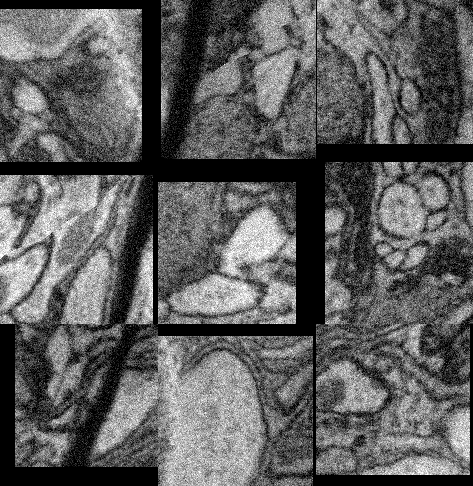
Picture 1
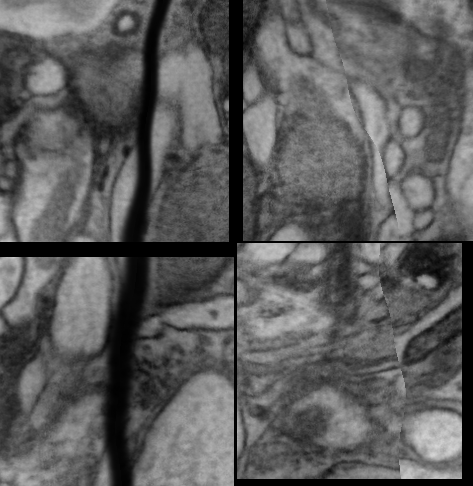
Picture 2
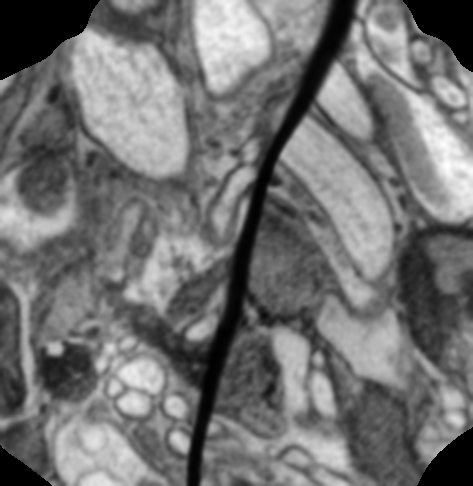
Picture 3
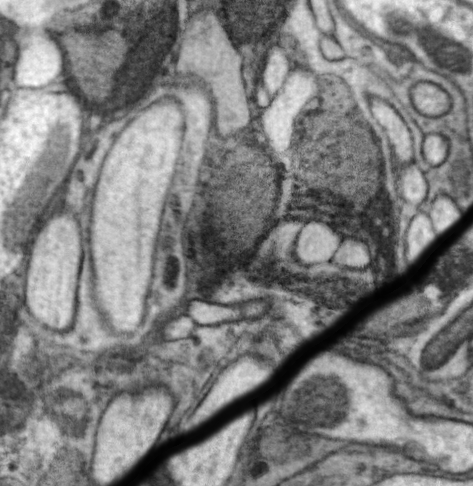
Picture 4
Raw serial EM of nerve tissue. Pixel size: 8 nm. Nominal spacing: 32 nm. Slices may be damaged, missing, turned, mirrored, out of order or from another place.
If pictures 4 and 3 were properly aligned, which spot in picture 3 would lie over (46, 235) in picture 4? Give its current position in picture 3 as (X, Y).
(366, 113)

